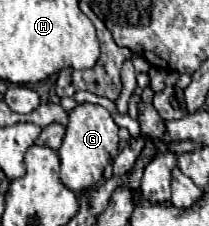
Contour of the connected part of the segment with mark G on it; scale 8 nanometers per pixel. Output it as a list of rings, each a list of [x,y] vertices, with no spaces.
[[[93,103],[77,105],[69,113],[69,123],[67,123],[67,131],[63,137],[63,145],[57,151],[61,159],[61,171],[59,171],[61,183],[75,193],[89,189],[93,183],[97,183],[105,167],[117,155],[117,145],[119,145],[117,133],[119,133],[119,127],[107,109],[103,109],[101,105],[93,105]]]

